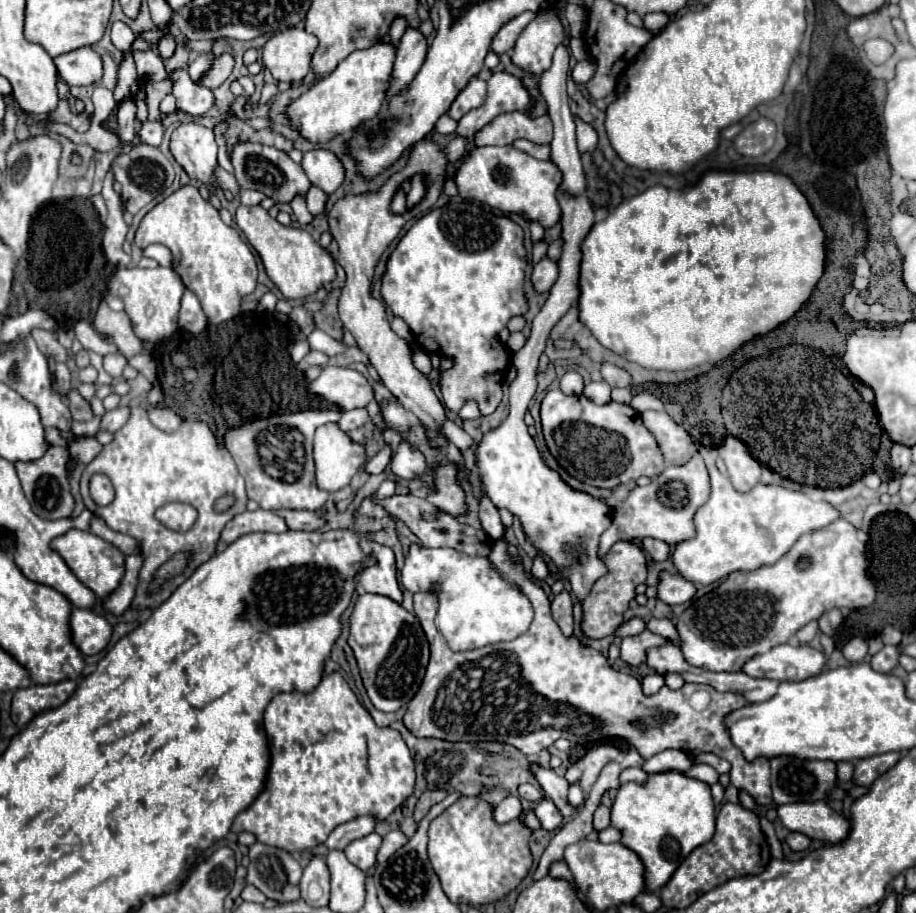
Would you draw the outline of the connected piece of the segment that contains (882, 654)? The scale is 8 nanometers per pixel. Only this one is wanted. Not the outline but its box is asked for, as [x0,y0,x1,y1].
[871,646,899,674]

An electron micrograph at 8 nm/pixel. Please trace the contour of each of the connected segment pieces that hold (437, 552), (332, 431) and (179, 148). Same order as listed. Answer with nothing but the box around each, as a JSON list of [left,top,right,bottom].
[[401,544,533,652],[313,424,365,492],[169,122,217,186]]

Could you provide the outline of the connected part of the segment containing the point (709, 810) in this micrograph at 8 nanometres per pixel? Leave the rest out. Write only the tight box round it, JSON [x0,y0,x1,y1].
[611,772,715,892]

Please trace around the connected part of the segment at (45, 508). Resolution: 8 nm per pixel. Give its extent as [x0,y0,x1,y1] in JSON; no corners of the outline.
[17,444,73,520]

